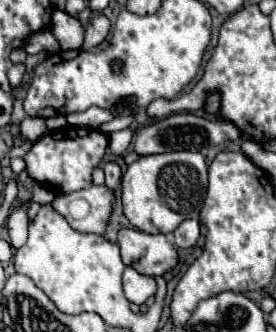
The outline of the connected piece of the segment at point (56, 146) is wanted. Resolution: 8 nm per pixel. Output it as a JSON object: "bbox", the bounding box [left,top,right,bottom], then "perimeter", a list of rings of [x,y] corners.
{"bbox":[23,126,109,194],"perimeter":[[[65,126],[63,130],[53,132],[53,134],[47,132],[31,146],[31,150],[23,156],[25,170],[35,182],[53,186],[51,190],[55,190],[59,194],[69,194],[69,192],[91,186],[91,172],[99,166],[101,158],[105,156],[107,146],[109,146],[109,140],[99,130]]]}

